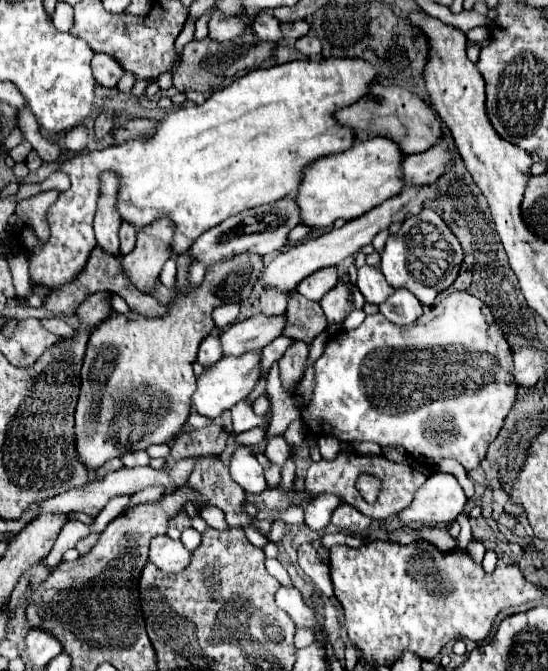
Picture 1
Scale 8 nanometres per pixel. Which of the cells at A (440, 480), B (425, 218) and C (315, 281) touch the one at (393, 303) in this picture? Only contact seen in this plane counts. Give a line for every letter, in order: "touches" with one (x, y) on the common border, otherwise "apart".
A: apart
B: touches (413, 294)
C: apart

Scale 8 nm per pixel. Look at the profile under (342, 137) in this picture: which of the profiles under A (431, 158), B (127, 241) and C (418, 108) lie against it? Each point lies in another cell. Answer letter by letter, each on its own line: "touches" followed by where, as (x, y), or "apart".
A: apart
B: touches (130, 224)
C: touches (347, 106)

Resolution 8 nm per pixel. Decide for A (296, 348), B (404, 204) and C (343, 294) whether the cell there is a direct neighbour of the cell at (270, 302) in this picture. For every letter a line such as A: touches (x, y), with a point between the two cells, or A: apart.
A: apart
B: touches (277, 289)
C: apart

